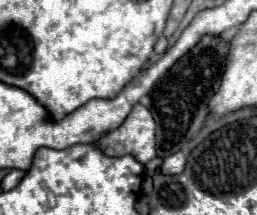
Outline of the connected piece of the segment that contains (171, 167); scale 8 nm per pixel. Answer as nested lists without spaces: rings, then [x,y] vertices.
[[[177,152],[177,154],[171,154],[171,156],[167,156],[163,160],[161,174],[171,174],[171,176],[173,174],[181,174],[183,168],[185,168],[185,156],[181,152]]]

